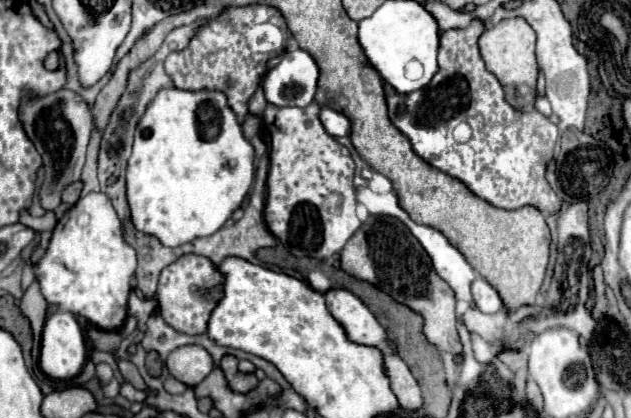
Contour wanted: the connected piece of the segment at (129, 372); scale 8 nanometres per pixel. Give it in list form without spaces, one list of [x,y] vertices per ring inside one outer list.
[[[117,359],[117,365],[119,365],[119,371],[121,371],[121,375],[123,375],[123,377],[125,377],[129,383],[133,383],[137,389],[145,389],[145,383],[143,383],[141,375],[139,375],[137,367],[135,367],[131,361]]]

